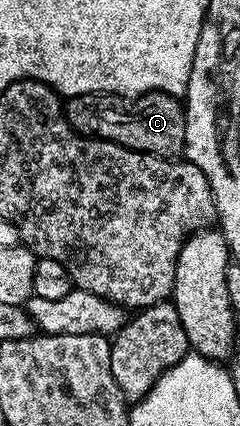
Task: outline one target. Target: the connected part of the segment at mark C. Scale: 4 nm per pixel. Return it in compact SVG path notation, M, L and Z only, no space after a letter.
M148 92L144 96L133 97L107 94L74 96L64 104L64 115L80 135L111 140L113 144L131 148L134 152L149 152L151 156L168 152L176 158L184 150L186 122L183 103L164 92Z

